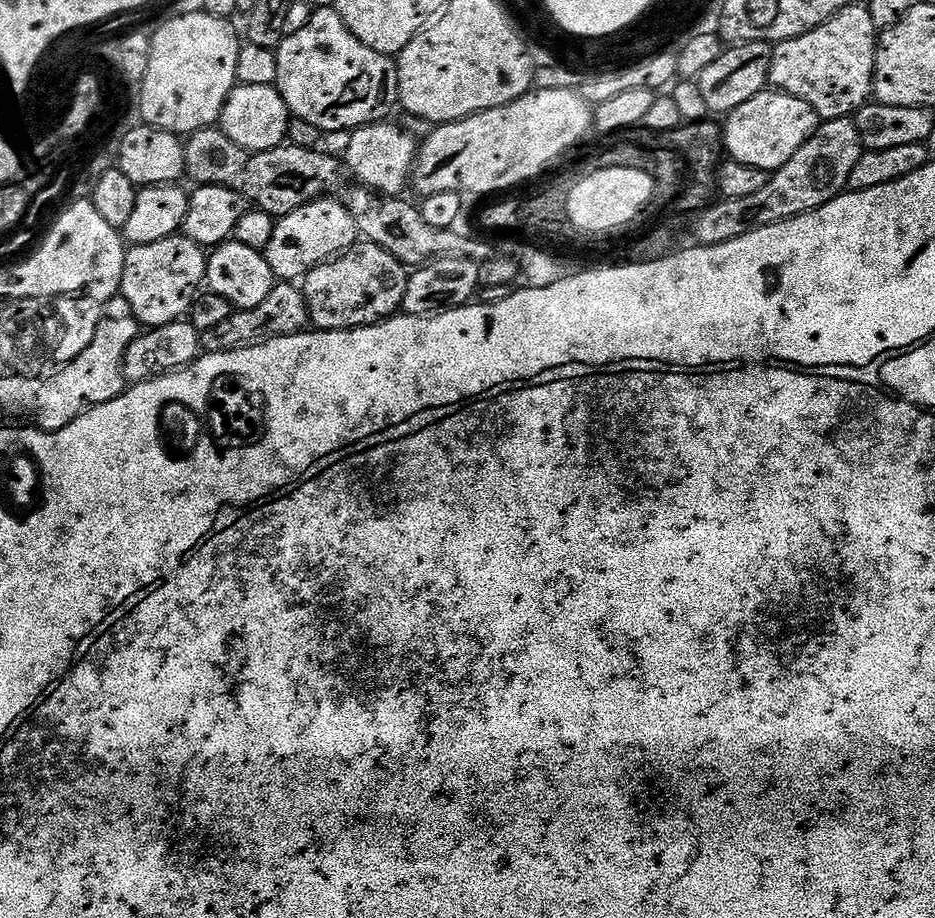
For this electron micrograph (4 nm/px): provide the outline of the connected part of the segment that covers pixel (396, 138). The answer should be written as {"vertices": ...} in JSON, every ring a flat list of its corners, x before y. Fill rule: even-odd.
{"vertices":[[393,122,367,124,364,128,357,128,347,137,348,164,356,171,356,176,361,185,367,186,385,196,400,196,403,188,407,189,412,175,412,166,416,162,418,140,415,140,404,128,399,128]]}

